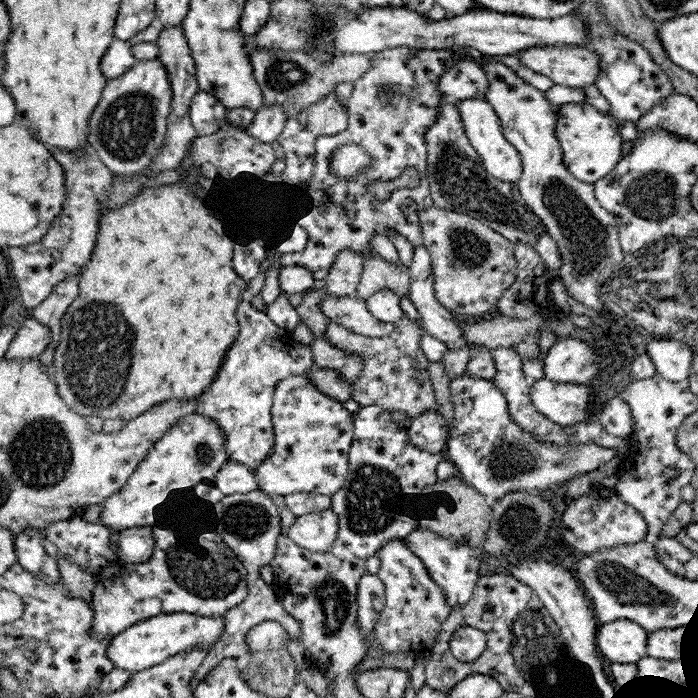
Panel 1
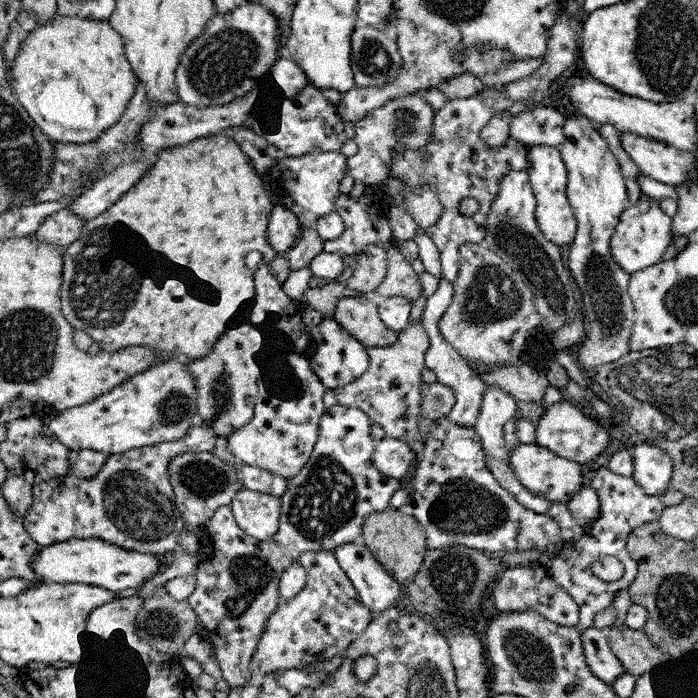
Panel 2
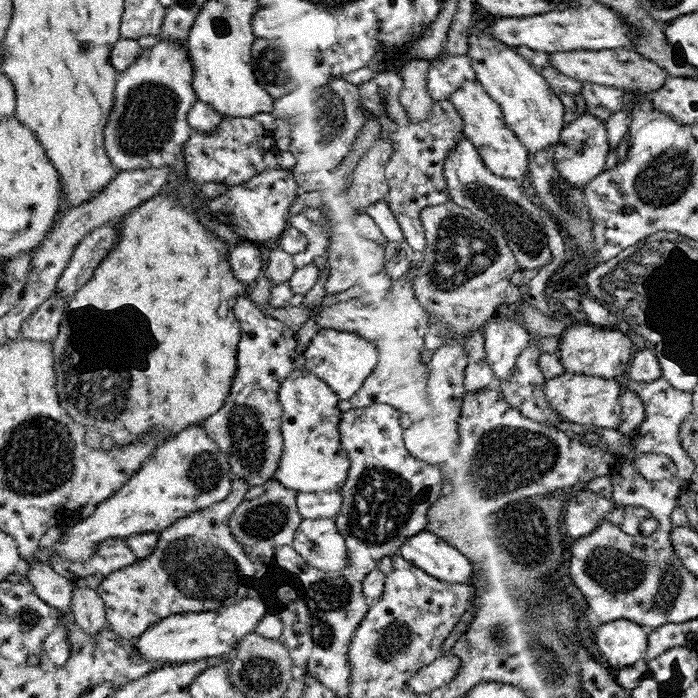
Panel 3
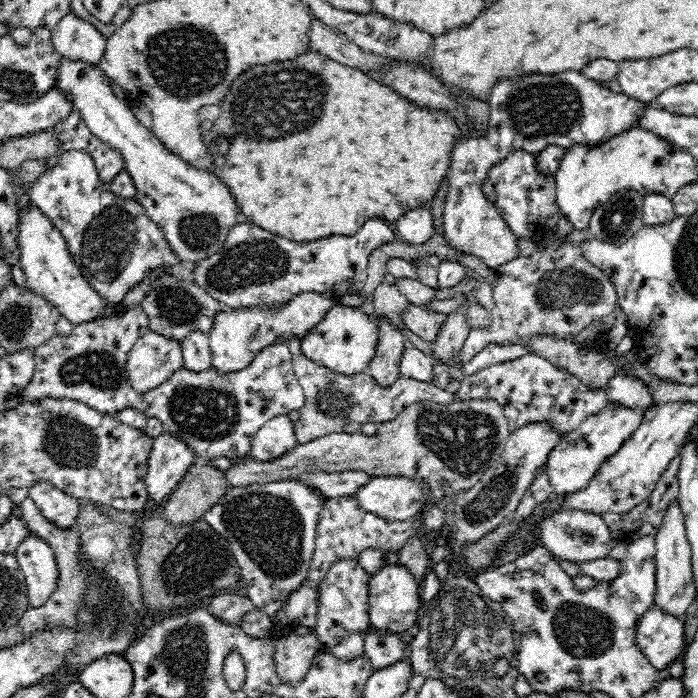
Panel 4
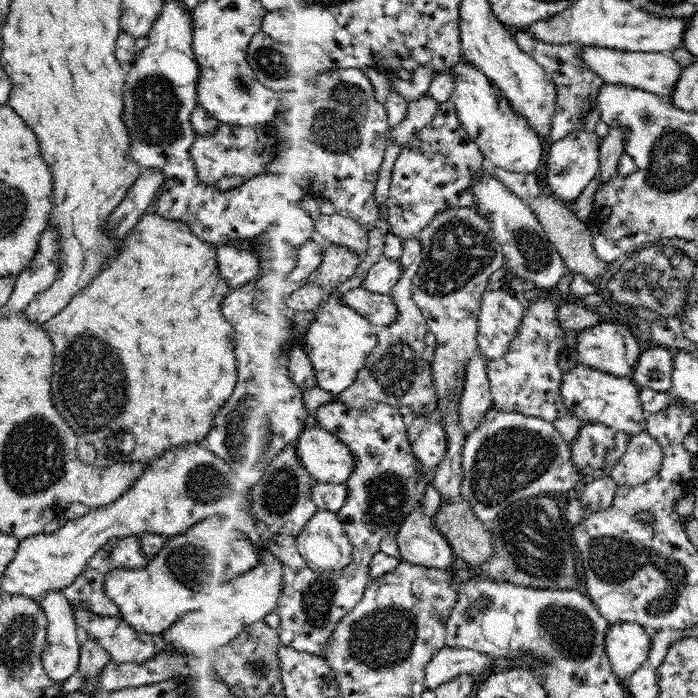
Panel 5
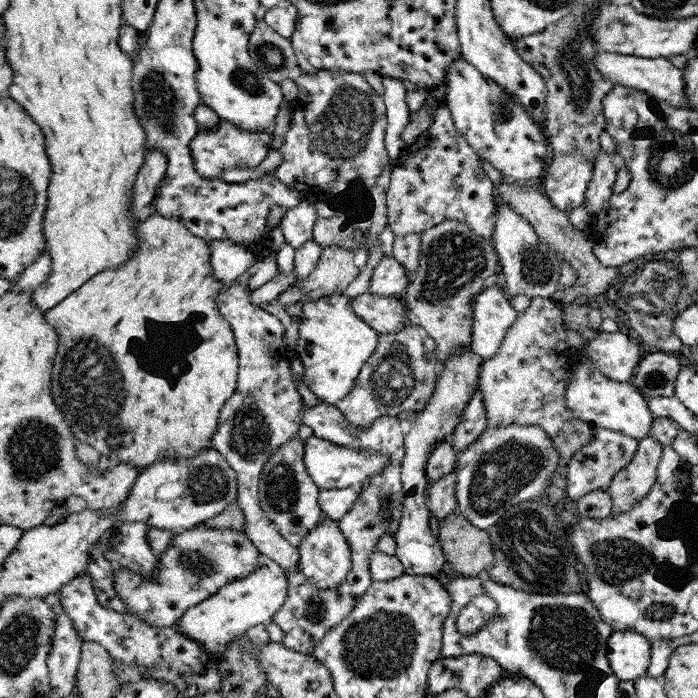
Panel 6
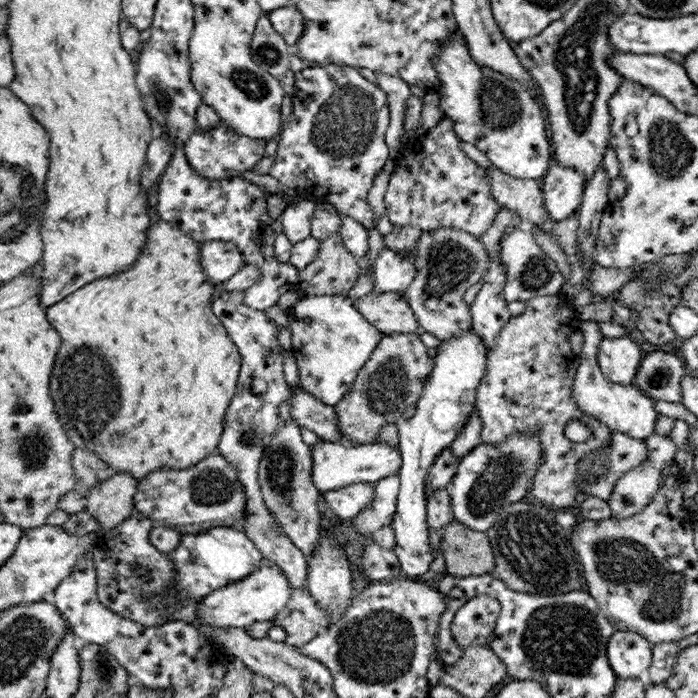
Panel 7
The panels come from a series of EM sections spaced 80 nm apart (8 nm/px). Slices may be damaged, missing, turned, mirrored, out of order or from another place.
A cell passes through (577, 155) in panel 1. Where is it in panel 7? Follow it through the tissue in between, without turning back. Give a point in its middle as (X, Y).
(563, 188)

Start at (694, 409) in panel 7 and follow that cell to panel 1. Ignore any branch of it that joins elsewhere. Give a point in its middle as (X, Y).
(674, 360)

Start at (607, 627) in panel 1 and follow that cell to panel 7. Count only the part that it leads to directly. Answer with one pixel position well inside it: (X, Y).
(630, 656)

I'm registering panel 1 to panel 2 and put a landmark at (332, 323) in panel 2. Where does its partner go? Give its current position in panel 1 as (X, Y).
(325, 330)

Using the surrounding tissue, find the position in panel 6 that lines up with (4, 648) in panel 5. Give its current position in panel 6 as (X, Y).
(5, 642)

